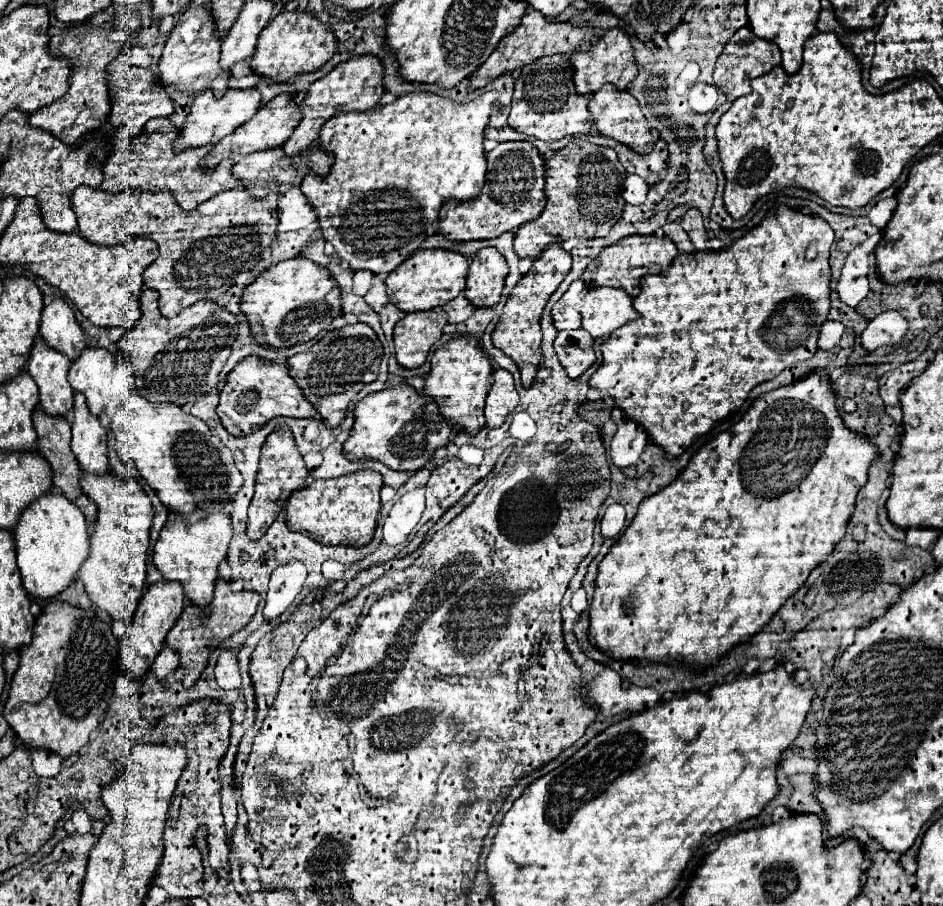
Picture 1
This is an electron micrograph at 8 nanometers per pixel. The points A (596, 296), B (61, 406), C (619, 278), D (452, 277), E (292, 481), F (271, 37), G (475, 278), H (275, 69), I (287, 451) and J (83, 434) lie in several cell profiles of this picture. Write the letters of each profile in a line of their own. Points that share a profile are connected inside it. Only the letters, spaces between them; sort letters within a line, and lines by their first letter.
A
B
C
D
E I
F H
G
J

